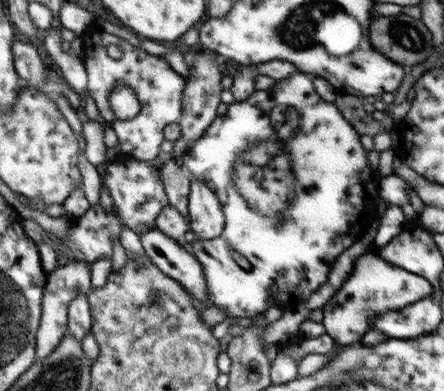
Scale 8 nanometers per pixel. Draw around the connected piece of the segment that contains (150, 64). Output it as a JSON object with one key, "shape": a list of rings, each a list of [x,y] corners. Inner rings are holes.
{"shape":[[[96,25],[88,27],[81,36],[83,42],[83,64],[88,77],[87,90],[95,102],[100,115],[105,121],[112,123],[117,135],[119,153],[131,155],[135,160],[151,163],[161,154],[161,139],[165,128],[171,123],[177,123],[182,118],[183,95],[186,92],[186,80],[171,70],[171,66],[159,58],[125,42],[113,34],[107,34]],[[117,81],[124,82],[135,92],[139,102],[139,114],[131,120],[119,120],[111,111],[109,94],[117,86]]]}

